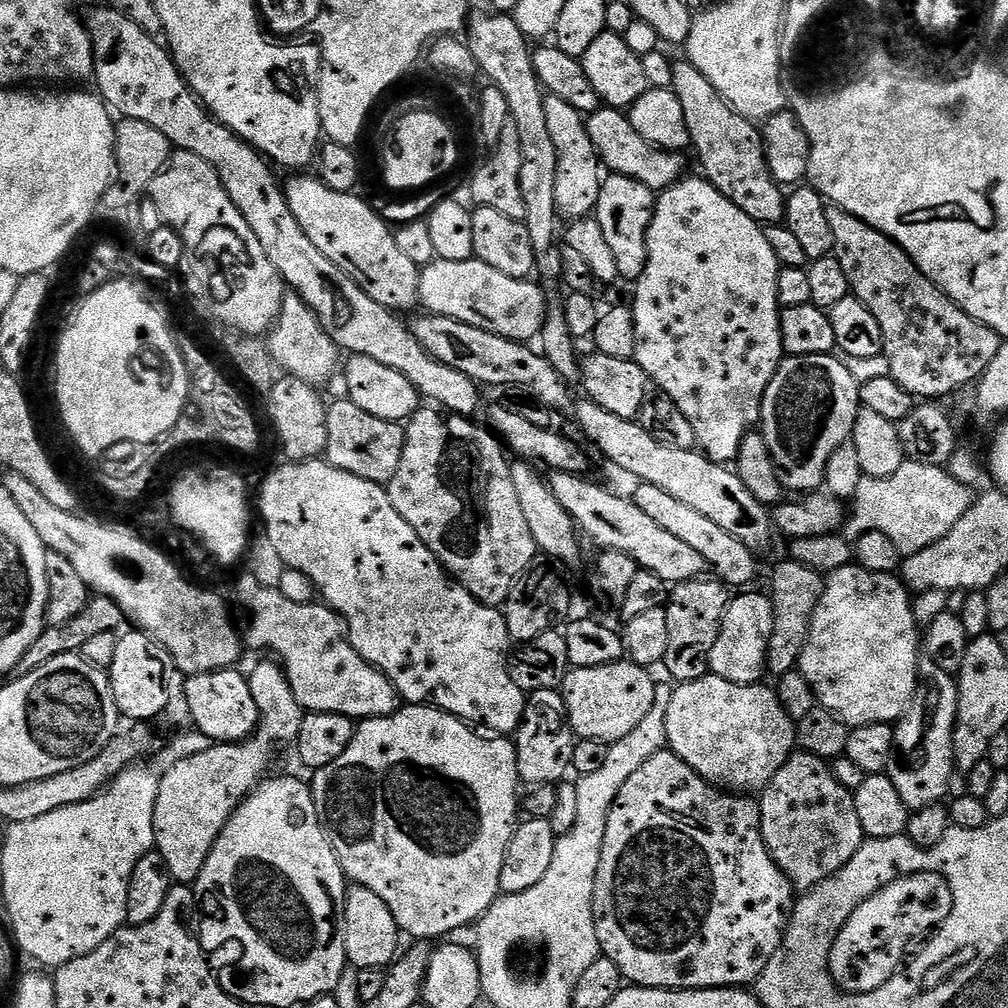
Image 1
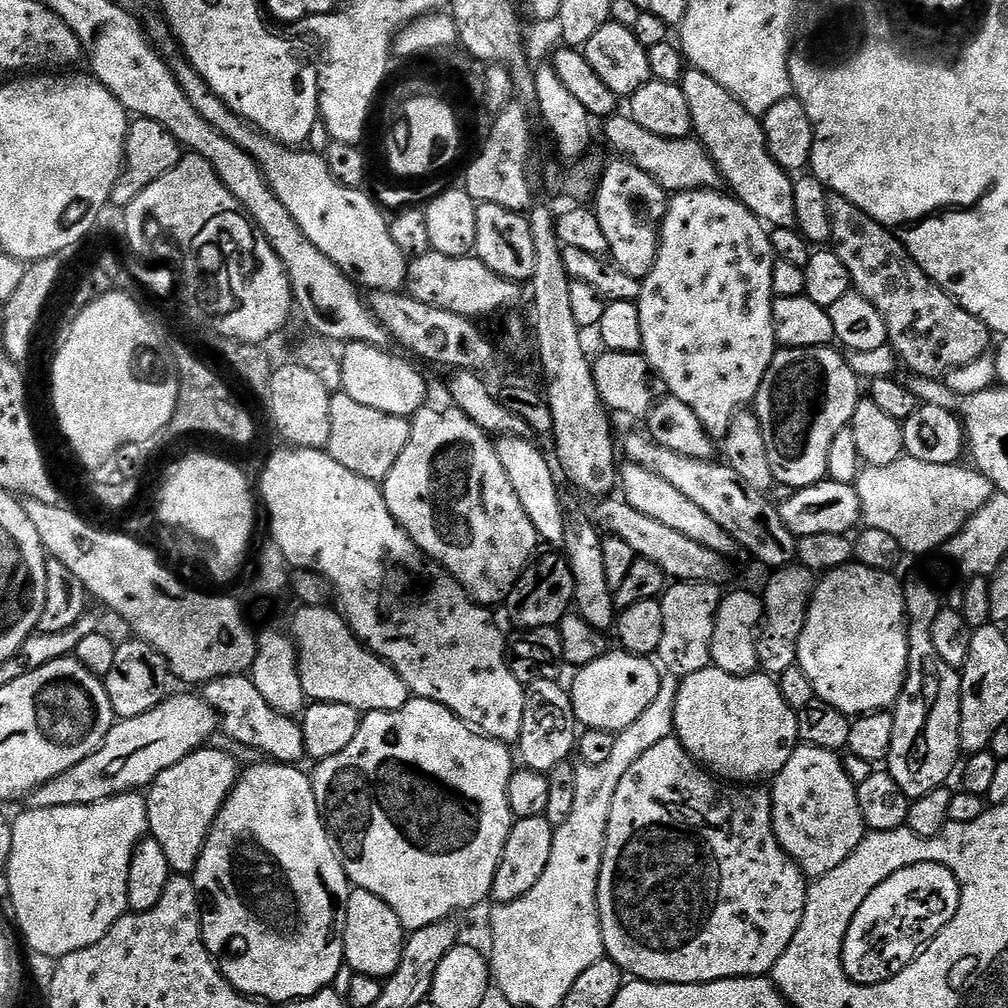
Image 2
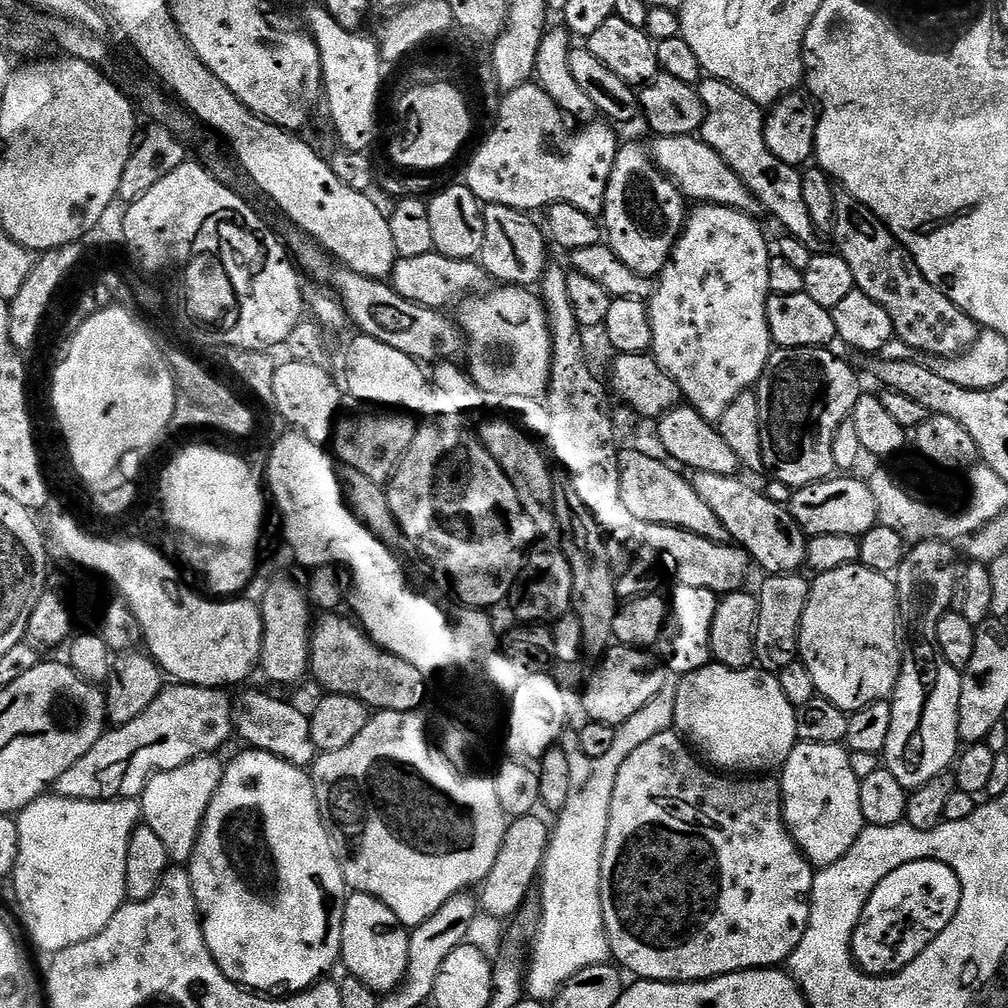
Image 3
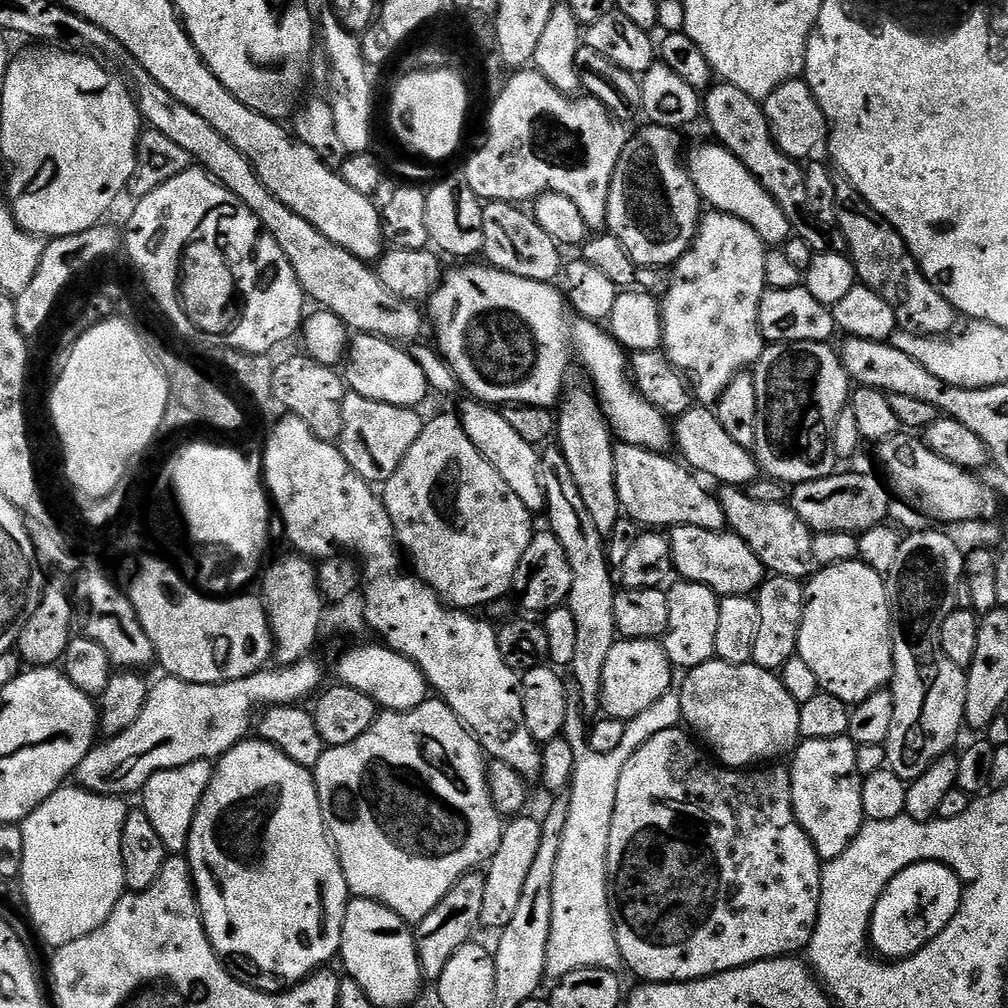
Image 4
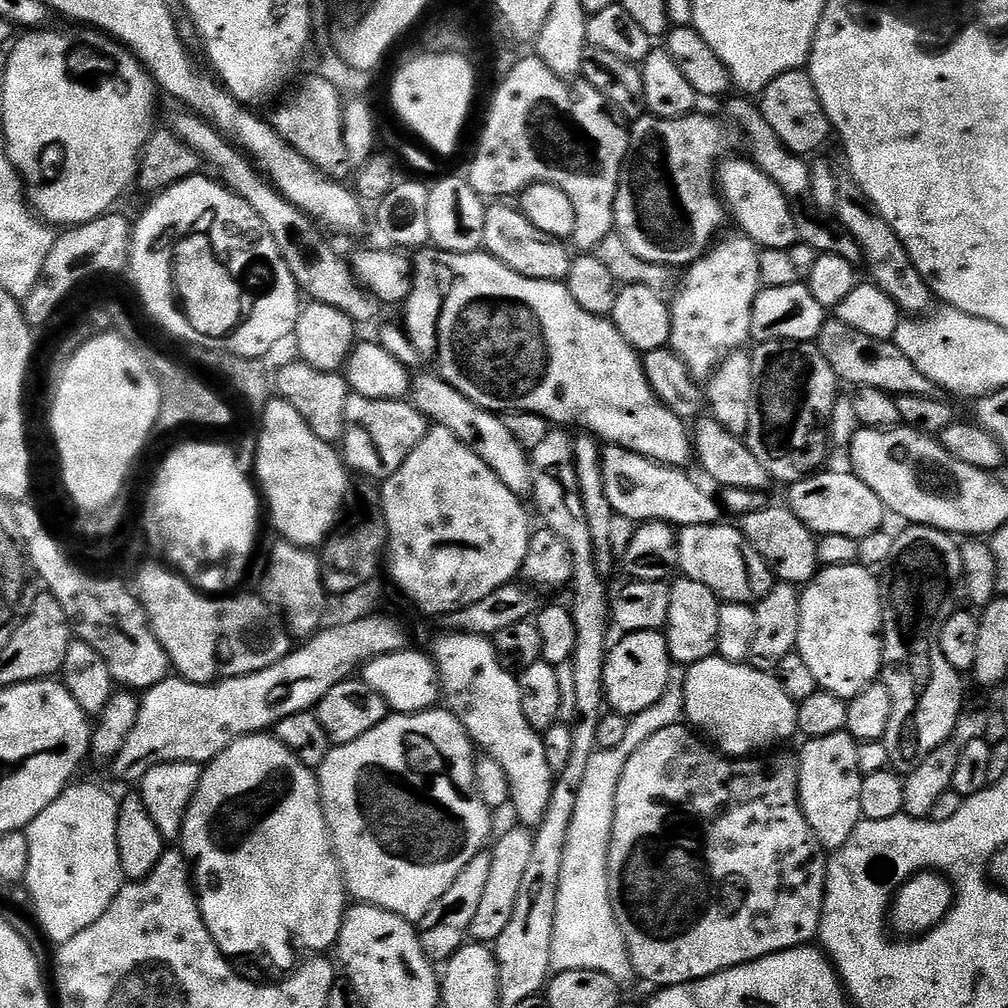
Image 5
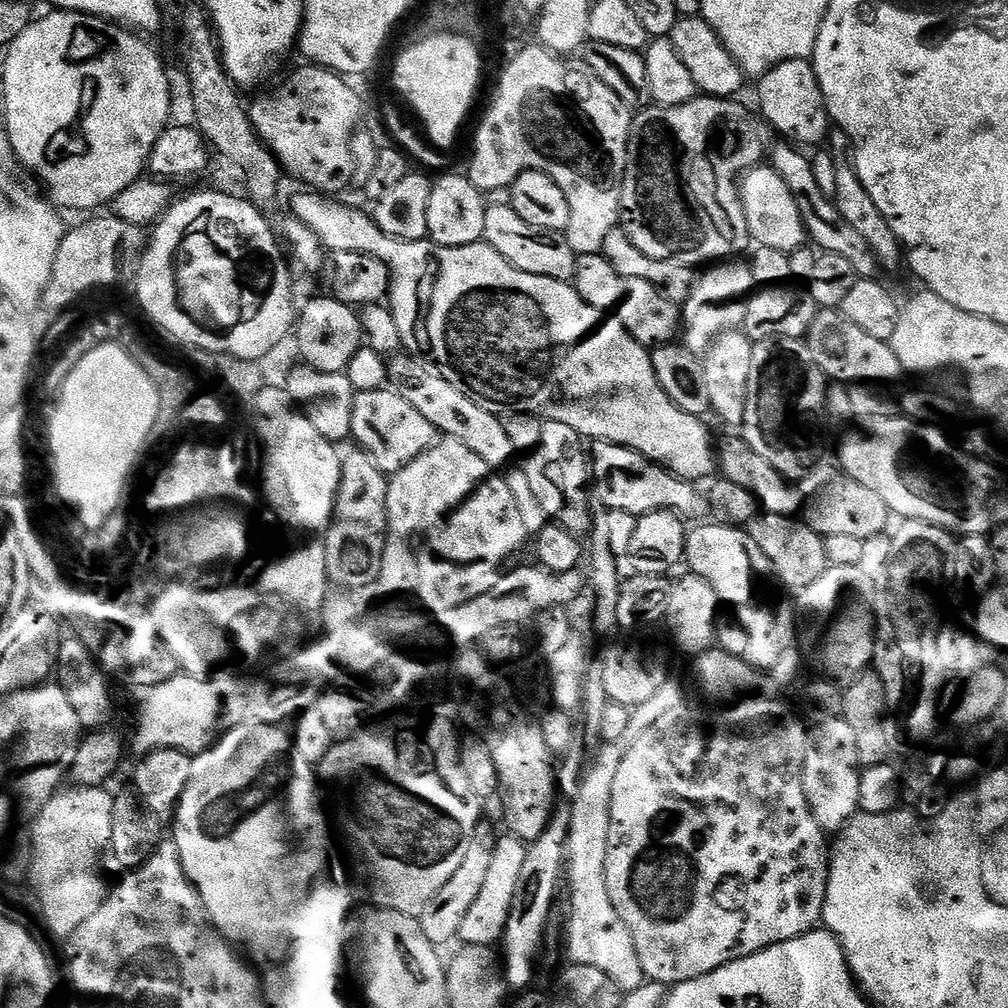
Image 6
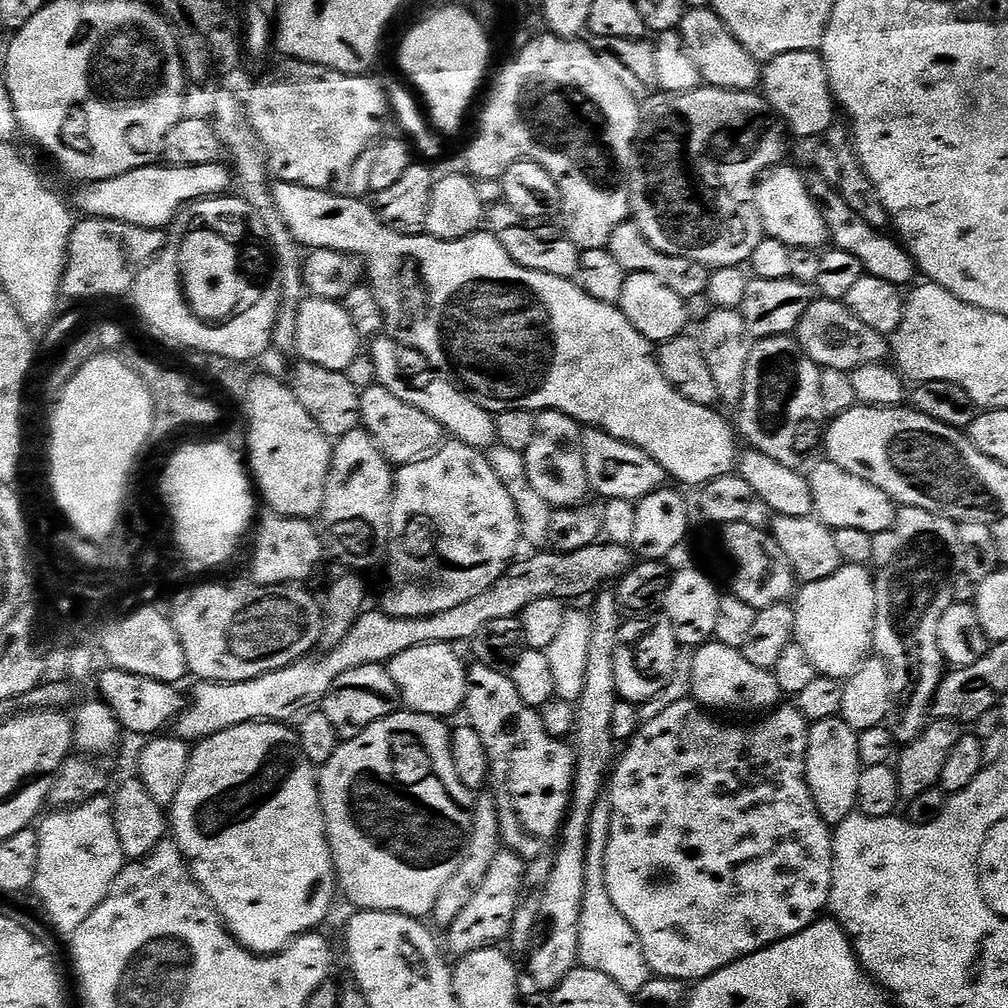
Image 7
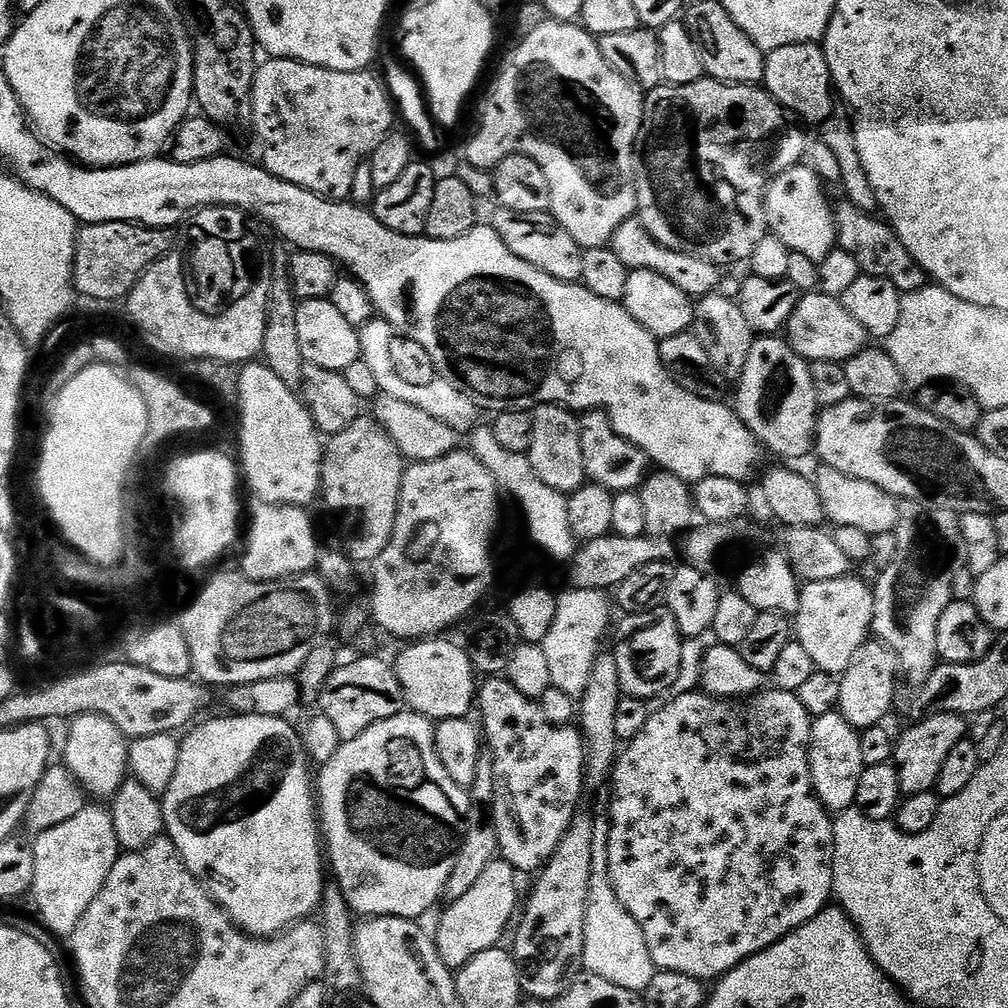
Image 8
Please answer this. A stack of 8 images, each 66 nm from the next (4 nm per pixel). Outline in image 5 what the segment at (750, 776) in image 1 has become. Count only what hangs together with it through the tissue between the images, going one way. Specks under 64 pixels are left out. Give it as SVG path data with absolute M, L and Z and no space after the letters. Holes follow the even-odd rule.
M719 654L687 667L684 716L723 755L748 758L775 749L775 744L797 735L798 705L782 690L782 682L772 672L754 668L748 662L730 662Z

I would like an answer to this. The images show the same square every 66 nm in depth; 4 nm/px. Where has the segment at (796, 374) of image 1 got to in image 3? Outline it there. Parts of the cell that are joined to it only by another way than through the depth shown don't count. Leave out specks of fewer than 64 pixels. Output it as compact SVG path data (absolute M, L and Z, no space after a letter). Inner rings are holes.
M828 346L776 348L766 362L766 370L760 375L760 383L754 388L762 430L764 468L772 471L771 479L786 482L794 490L805 488L808 484L817 484L819 480L827 480L837 471L832 453L834 434L838 434L838 426L842 426L842 422L851 417L862 395L855 370L846 361L839 360L832 350Z

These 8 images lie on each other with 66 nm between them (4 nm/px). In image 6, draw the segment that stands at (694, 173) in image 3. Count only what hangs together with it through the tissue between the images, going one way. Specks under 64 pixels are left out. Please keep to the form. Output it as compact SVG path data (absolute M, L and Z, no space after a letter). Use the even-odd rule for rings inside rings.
M757 166L748 169L738 181L740 185L740 197L744 206L744 213L748 222L748 229L752 235L752 240L759 246L774 246L776 250L792 252L796 248L801 248L806 242L806 231L804 218L798 208L798 202L790 186L782 180L782 174L778 174L771 166Z

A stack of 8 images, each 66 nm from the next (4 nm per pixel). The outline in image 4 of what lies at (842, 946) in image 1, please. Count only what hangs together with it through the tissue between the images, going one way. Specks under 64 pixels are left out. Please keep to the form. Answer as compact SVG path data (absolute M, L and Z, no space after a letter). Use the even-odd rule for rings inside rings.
M924 860L921 864L902 870L884 888L872 911L872 921L868 927L871 951L888 962L905 960L907 956L918 954L918 950L922 950L931 940L938 938L938 934L942 934L942 930L946 930L948 923L960 913L962 897L964 897L964 889L960 879L957 878L956 872L945 864Z

